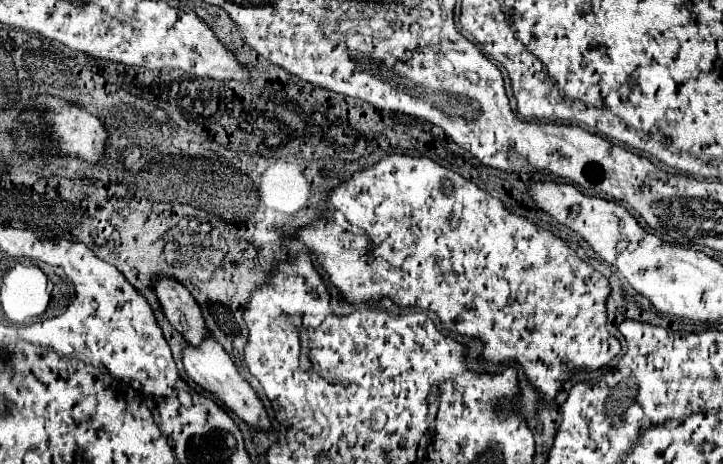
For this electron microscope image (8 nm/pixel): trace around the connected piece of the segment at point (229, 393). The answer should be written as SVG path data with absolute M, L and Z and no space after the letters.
M207 335L197 347L187 341L183 343L183 367L185 367L185 373L189 375L189 379L193 379L201 389L205 389L215 399L219 399L239 419L247 421L247 425L263 427L263 429L267 429L271 425L261 399L253 391L253 387L239 375L233 359L229 357L229 353L225 353L225 349L217 343L217 339L213 335Z

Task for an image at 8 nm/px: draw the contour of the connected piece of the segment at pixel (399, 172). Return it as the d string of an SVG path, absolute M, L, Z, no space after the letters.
M389 155L381 159L377 165L365 171L357 171L347 183L339 185L333 193L329 193L327 211L325 217L313 223L311 227L305 227L299 231L299 239L307 245L311 253L317 255L321 267L331 275L331 283L339 287L343 293L343 301L347 305L353 303L365 303L369 299L377 301L381 297L391 297L399 307L413 307L419 311L429 311L439 315L441 327L447 331L457 331L461 335L473 335L479 337L485 343L483 361L487 363L501 363L511 361L513 365L521 365L527 373L529 381L537 387L537 391L543 395L545 401L553 401L555 393L563 387L563 383L575 375L577 371L597 371L605 363L609 363L619 351L621 345L615 337L609 335L605 329L607 323L607 311L605 311L605 299L609 297L609 281L603 273L587 265L577 257L577 253L557 235L551 231L545 231L537 227L535 223L527 221L525 217L509 213L499 199L493 195L481 191L475 183L463 179L451 169L441 167L439 163L427 159L427 157L407 157L407 155Z

